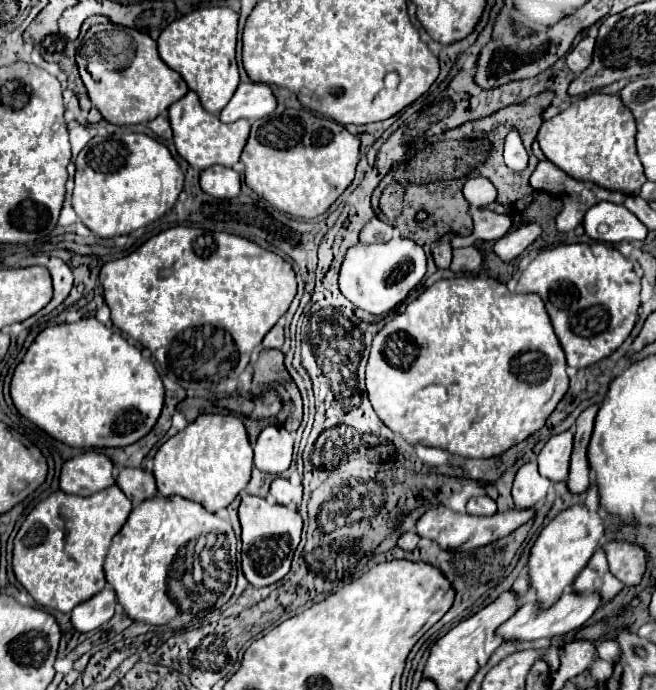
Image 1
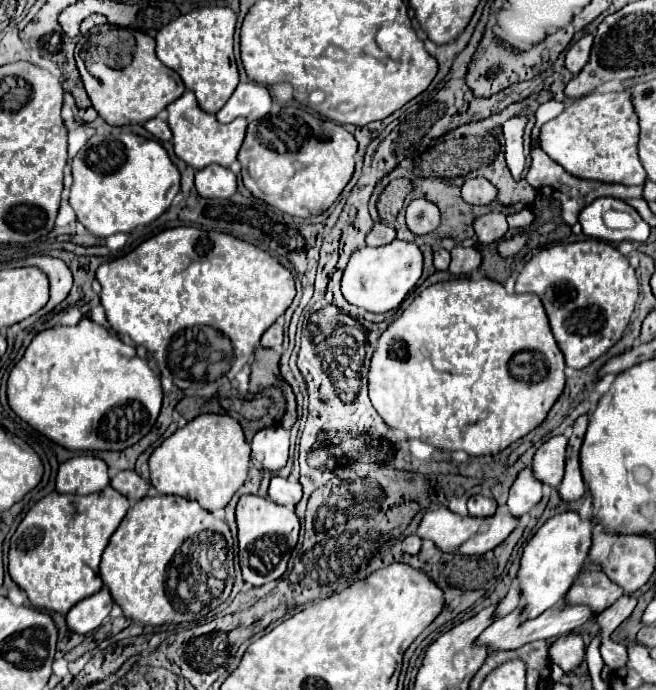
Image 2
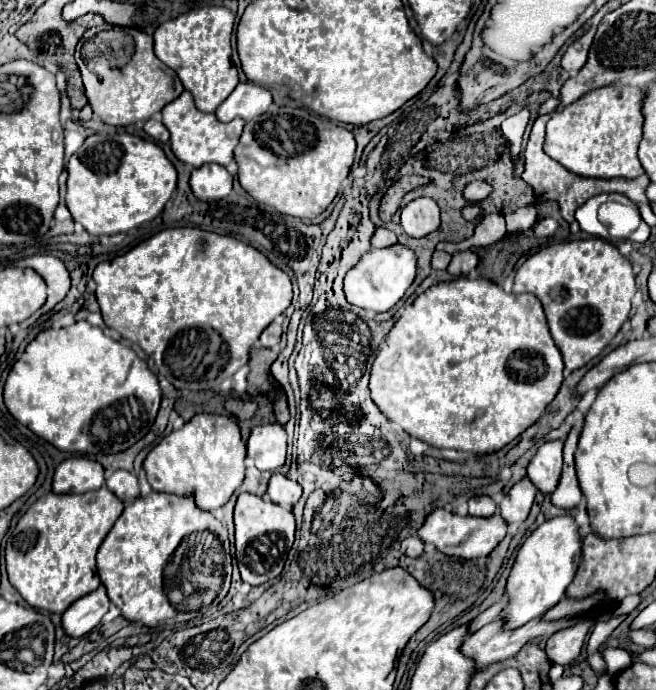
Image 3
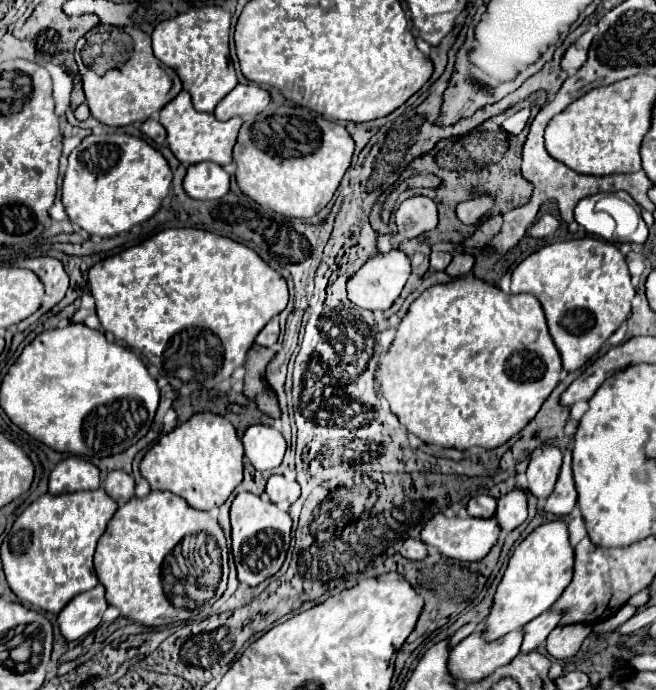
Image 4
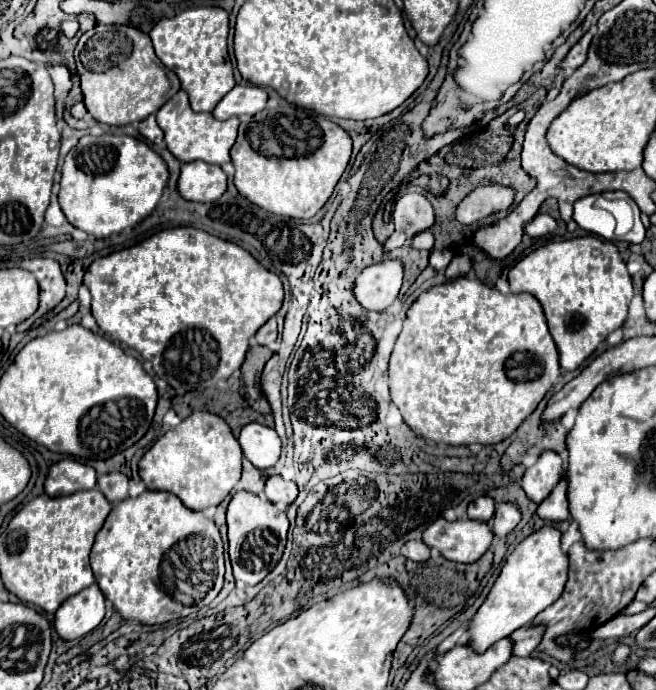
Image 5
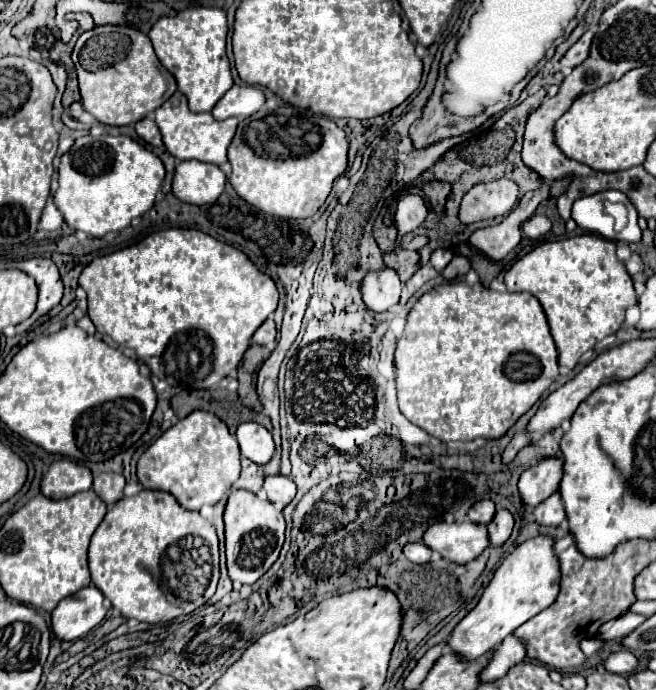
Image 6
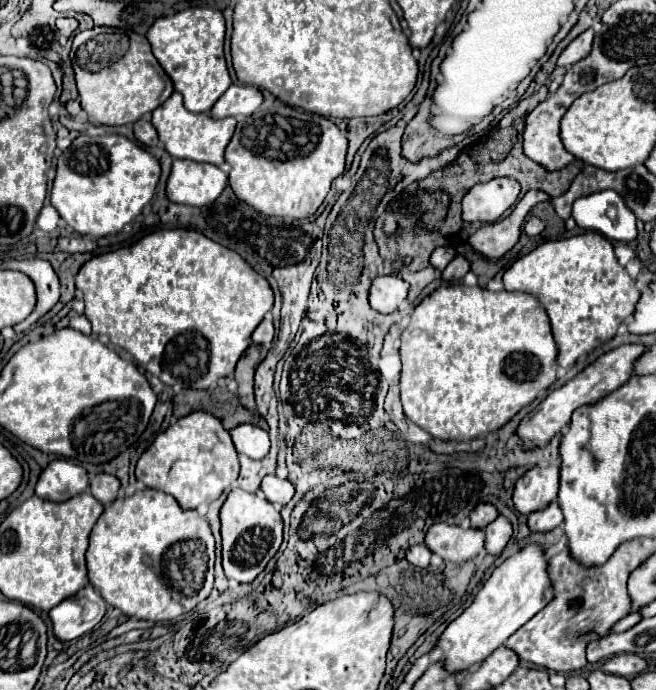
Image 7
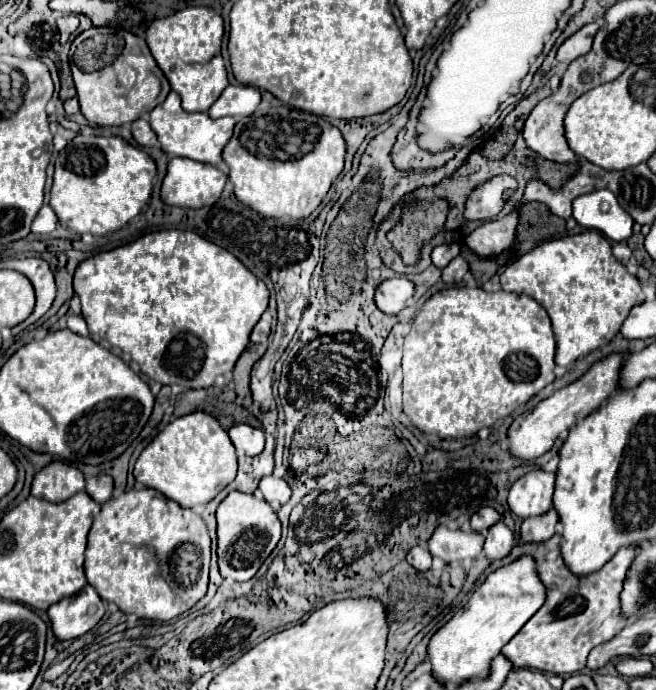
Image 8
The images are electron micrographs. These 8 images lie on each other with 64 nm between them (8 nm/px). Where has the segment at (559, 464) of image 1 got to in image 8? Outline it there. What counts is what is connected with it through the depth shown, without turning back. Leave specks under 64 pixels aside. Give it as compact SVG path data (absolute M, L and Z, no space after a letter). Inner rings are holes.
M534 468L522 478L518 478L508 494L510 512L520 518L530 518L548 512L552 508L554 482L556 474L546 472L542 468Z

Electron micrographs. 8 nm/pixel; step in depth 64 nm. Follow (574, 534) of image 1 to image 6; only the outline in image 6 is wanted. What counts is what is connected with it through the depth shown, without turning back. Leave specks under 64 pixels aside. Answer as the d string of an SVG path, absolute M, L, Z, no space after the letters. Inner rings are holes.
M548 536L530 538L506 556L476 608L454 628L448 646L462 658L476 660L498 646L520 624L548 608L556 600L556 592L560 592L560 560L552 552L552 540Z

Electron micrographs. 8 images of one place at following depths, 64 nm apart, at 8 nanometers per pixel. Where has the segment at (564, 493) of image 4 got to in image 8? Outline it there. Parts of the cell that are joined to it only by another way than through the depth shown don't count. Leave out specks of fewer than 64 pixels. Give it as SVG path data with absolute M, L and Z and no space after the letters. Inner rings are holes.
M550 508L544 516L534 516L534 518L526 518L522 522L522 540L524 542L542 542L548 540L554 532L556 532L556 524L558 524L558 512L554 508Z

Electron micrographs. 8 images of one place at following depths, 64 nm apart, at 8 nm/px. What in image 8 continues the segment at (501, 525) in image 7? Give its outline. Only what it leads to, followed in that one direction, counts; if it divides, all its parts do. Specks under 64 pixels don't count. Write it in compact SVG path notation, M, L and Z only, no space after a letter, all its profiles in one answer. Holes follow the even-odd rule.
M498 520L486 532L484 554L490 560L496 560L496 558L504 558L506 554L510 554L510 548L512 548L512 530L502 520Z

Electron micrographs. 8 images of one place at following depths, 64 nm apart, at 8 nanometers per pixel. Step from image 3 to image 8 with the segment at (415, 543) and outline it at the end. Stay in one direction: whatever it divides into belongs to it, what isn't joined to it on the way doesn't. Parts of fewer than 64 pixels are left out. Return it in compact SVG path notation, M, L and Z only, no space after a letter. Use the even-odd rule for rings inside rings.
M414 546L414 548L408 552L406 560L408 560L408 562L410 562L410 564L416 568L416 570L426 572L426 570L430 568L430 564L432 564L432 554L430 554L426 548Z

